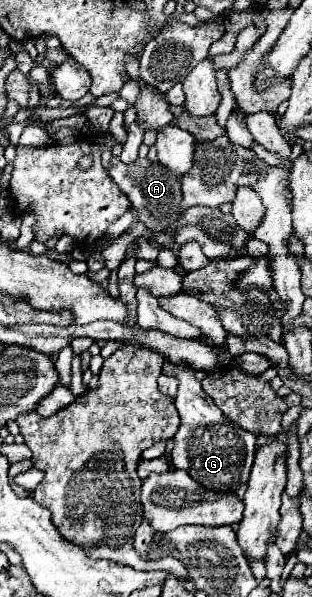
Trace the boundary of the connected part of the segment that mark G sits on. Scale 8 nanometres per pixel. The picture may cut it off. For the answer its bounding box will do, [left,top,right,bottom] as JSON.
[162,361,256,493]

